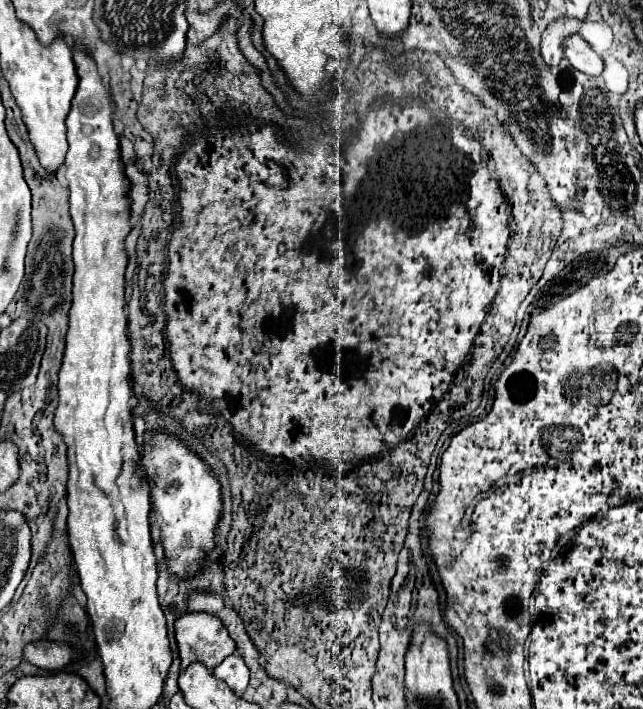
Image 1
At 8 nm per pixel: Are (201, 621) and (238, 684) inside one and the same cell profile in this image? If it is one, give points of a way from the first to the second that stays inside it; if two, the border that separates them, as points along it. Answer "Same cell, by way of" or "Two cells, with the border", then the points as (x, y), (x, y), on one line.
Two cells, with the border (212, 671), (219, 664), (221, 664), (221, 662), (223, 662), (223, 660), (227, 658), (227, 656), (236, 653)

